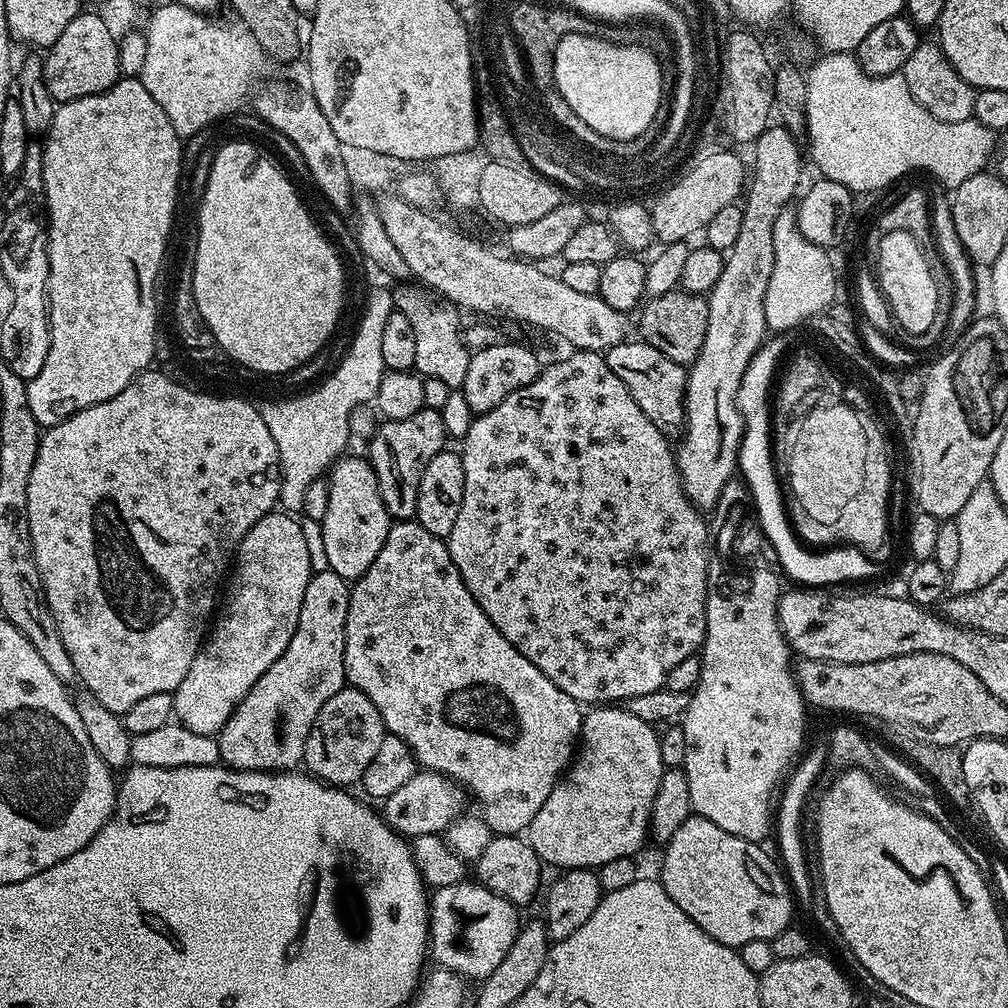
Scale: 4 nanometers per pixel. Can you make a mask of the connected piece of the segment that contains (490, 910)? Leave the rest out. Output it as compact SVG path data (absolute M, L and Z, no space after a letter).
M465 882L454 886L442 886L431 893L428 905L428 952L437 961L439 967L447 972L455 972L465 981L483 982L494 974L494 969L502 963L502 958L514 946L514 938L520 933L522 917L519 916L517 905L511 904L506 898L486 890L481 884Z

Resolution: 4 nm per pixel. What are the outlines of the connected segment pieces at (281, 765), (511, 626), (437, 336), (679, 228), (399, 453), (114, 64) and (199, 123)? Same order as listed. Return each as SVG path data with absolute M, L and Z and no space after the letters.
M312 573L290 646L254 682L218 734L220 759L227 767L240 772L287 772L303 761L306 738L322 706L346 684L344 631L349 591L349 581L338 574Z
M572 350L569 353L569 356L554 361L549 368L548 365L541 367L538 378L534 378L534 382L530 382L530 386L522 386L522 390L514 390L514 394L510 394L510 398L498 402L498 406L494 406L494 410L481 412L473 419L469 432L462 439L464 448L459 449L464 475L462 506L458 510L458 519L454 522L454 530L450 530L446 543L454 566L458 566L458 574L462 574L462 582L466 582L466 590L470 590L470 594L474 594L474 602L478 602L478 606L482 606L486 618L490 618L490 622L494 622L494 626L498 628L502 638L506 638L506 642L514 645L538 670L542 670L542 674L546 674L546 678L550 678L550 682L554 682L554 686L558 686L558 690L570 694L570 698L574 698L584 706L604 706L609 702L623 702L630 698L638 698L638 694L650 694L654 690L665 687L670 670L674 670L674 666L678 666L678 662L697 655L703 649L706 638L710 528L705 517L704 520L700 517L703 516L701 509L693 504L691 498L686 494L684 483L680 481L680 470L676 467L676 457L673 449L671 447L668 449L669 437L660 432L658 426L654 426L654 422L650 422L650 418L646 418L646 414L642 414L638 402L634 402L634 398L630 398L630 390L626 390L626 386L622 386L621 380L614 374L614 370L610 370L607 359L598 352Z
M400 282L396 288L393 287L392 302L395 311L405 314L406 318L410 321L410 326L413 327L415 353L414 370L421 376L430 376L439 378L442 382L445 382L448 386L453 389L459 389L463 387L466 378L467 367L469 366L469 358L471 351L463 341L462 323L460 324L459 309L455 305L451 305L447 302L434 302L434 299L429 291L418 285L417 283L411 282L412 284L404 284L408 282Z
M712 150L704 156L677 184L672 184L653 204L652 235L661 245L691 241L691 236L704 228L725 206L737 203L746 188L746 164L732 152Z
M424 407L418 410L418 414L410 414L410 418L384 420L377 426L376 433L368 444L366 459L378 478L382 502L393 521L411 520L415 517L422 470L426 470L426 462L430 462L434 454L445 451L444 440L448 439L441 413L435 408Z
M81 10L70 22L70 26L58 34L58 42L46 49L43 62L46 90L50 90L53 100L57 102L102 94L113 88L122 76L118 39L110 34L96 10Z
M178 2L164 4L148 20L146 28L146 60L138 79L146 90L150 90L150 98L158 106L162 106L166 118L170 118L170 126L181 138L196 136L207 124L236 112L245 107L255 80L260 80L268 72L270 61L264 55L262 46L258 46L258 38L250 34L246 25L232 20L212 20L211 15L195 12Z

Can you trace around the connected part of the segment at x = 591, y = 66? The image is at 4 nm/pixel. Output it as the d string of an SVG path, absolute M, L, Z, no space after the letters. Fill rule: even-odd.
M566 34L556 47L556 53L550 57L552 76L556 79L554 88L566 98L570 110L590 126L590 130L598 130L611 140L630 140L638 138L646 130L650 122L654 122L654 114L660 105L662 86L662 66L647 52L646 47L615 44L602 38L590 37L586 34Z

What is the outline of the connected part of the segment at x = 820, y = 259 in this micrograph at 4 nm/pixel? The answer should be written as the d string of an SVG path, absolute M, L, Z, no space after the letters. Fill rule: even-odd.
M791 211L781 212L774 222L772 231L774 246L774 264L770 270L770 280L764 294L764 313L769 329L773 333L782 333L799 329L799 324L811 321L837 299L836 272L832 269L832 260L825 249L811 244L800 231L797 217Z

